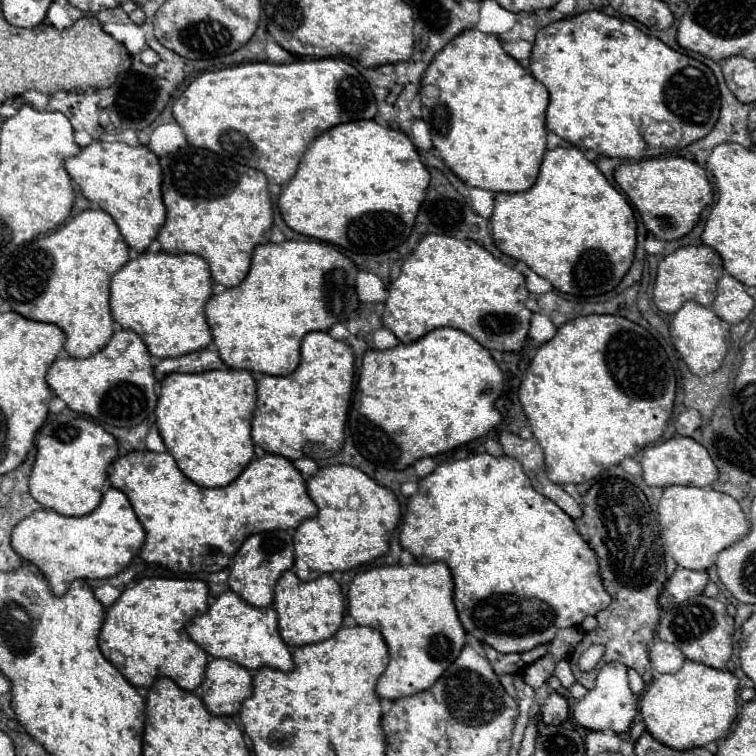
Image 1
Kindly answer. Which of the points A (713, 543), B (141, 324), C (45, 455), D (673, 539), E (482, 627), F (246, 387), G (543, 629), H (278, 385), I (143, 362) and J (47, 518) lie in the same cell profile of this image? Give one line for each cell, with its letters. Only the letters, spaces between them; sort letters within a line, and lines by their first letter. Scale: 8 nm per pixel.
A D
B
C
E G
F
H
I
J

